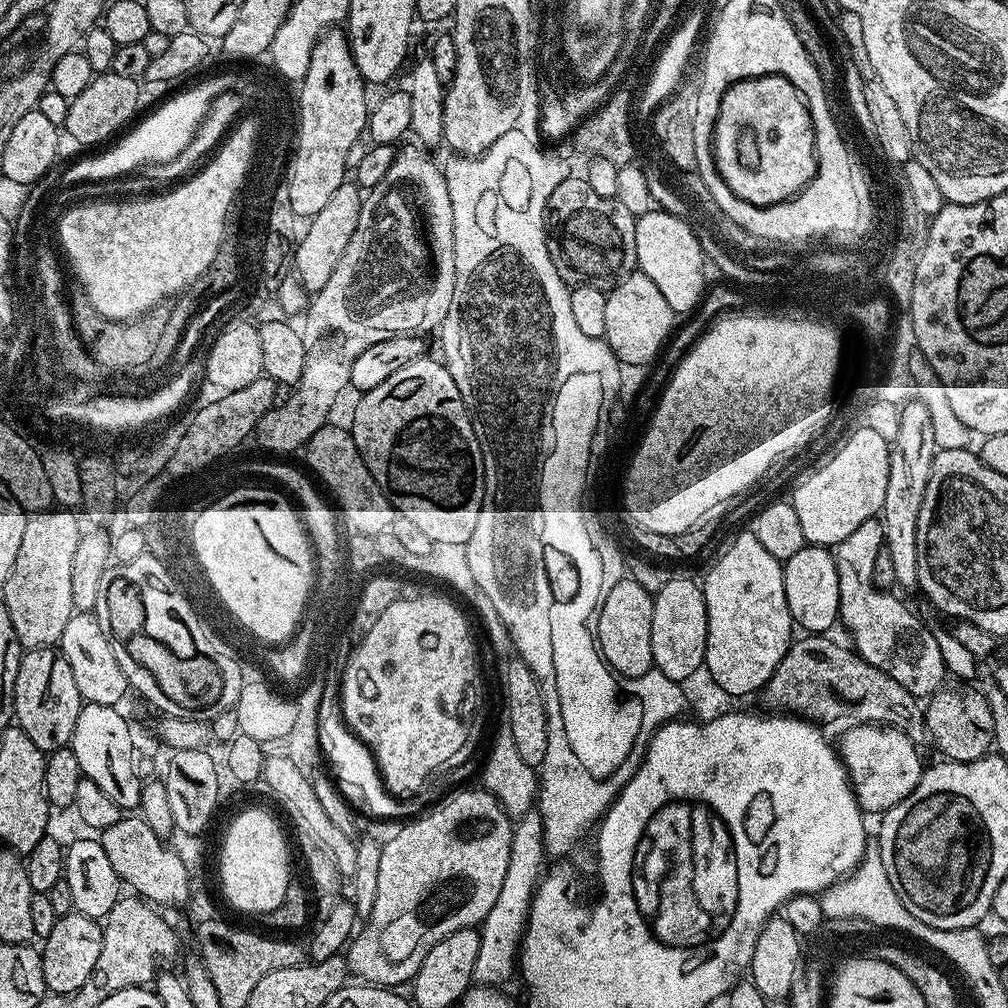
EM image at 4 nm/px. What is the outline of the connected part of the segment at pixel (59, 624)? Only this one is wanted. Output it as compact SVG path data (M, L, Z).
M45 510L33 512L25 519L22 542L18 546L18 558L14 558L10 578L6 578L6 586L2 589L2 602L10 614L14 634L25 649L59 645L62 630L66 630L66 622L70 622L72 617L74 609L70 598L70 569L74 549L78 546L82 531L82 525L76 521L75 514L72 510Z

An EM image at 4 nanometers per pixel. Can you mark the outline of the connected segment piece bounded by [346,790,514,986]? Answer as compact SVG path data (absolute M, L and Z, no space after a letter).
M483 790L460 792L441 808L425 811L405 824L408 824L405 828L398 829L389 840L383 841L374 910L366 917L368 925L365 928L363 925L353 935L346 948L351 975L372 986L407 985L418 974L422 962L426 962L426 954L430 954L438 942L463 928L481 925L498 901L510 863L513 817Z

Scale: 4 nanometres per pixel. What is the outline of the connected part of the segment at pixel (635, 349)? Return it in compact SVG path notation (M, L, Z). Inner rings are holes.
M637 270L608 292L604 339L612 347L621 365L648 364L661 355L673 335L672 319L672 307L666 298L662 298L662 290L658 290L658 286L654 286L654 282L650 282L644 272Z

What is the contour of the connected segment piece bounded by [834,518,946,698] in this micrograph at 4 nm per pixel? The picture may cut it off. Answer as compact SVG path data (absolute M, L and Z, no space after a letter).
M879 519L862 522L847 538L835 545L834 555L838 566L838 594L840 595L839 623L852 635L851 647L870 666L878 666L894 682L906 686L910 694L928 698L939 691L945 683L946 669L942 662L942 650L938 650L936 632L924 628L920 620L896 620L900 604L892 596L876 592L874 558L878 550L885 547L884 531Z

